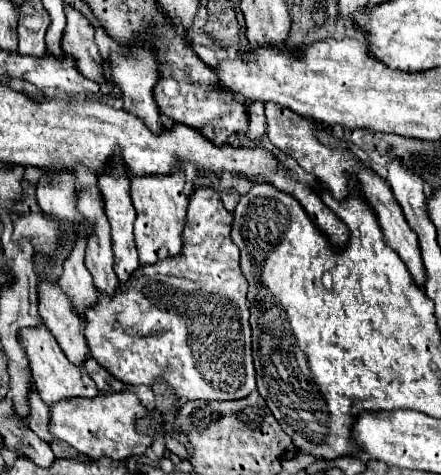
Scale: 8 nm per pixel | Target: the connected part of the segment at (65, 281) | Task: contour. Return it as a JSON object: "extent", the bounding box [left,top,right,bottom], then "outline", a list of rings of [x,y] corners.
{"extent":[57,234,97,314],"outline":[[[81,234],[75,240],[67,260],[63,262],[63,274],[57,282],[61,286],[61,290],[67,296],[71,296],[71,300],[75,304],[75,312],[79,312],[79,314],[83,314],[83,310],[87,306],[91,306],[97,298],[93,278],[83,264],[83,256],[85,256],[85,236]]]}

